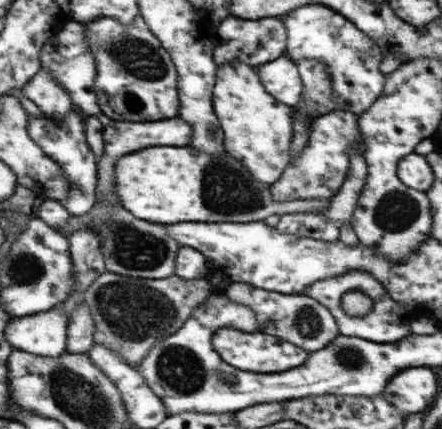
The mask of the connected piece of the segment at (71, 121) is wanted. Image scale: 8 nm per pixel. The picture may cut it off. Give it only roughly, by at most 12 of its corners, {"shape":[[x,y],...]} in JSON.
{"shape":[[28,114],[28,135],[68,177],[60,204],[84,216],[99,166],[84,114]]}

